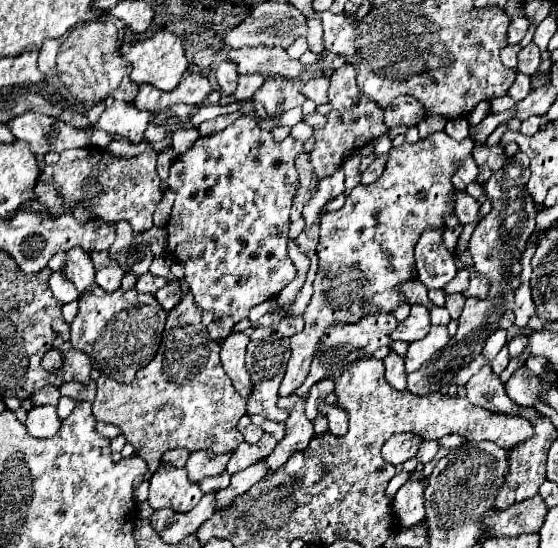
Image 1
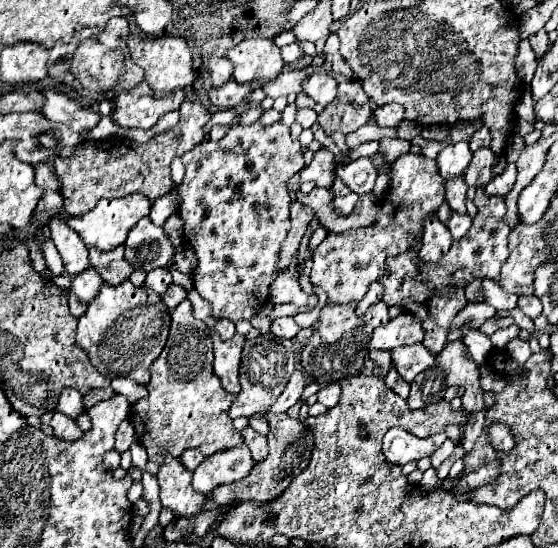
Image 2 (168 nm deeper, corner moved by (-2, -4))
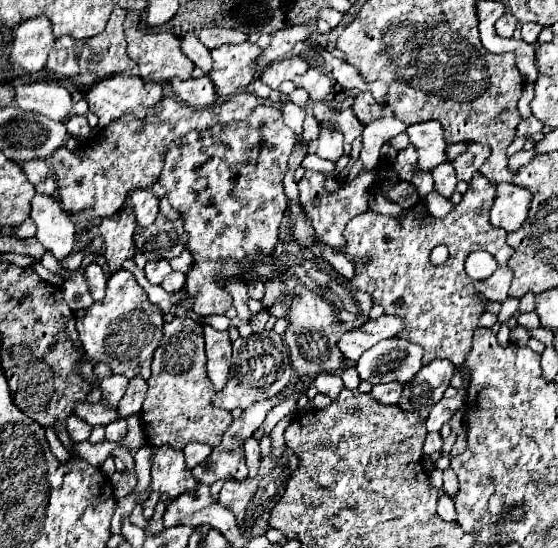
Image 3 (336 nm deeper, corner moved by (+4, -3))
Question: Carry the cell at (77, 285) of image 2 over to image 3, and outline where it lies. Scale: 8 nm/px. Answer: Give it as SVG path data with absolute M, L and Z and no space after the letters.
M90 263L86 267L86 279L88 279L88 285L90 285L90 291L92 291L92 297L96 301L104 299L104 293L106 293L106 277L104 277L104 271L98 263Z

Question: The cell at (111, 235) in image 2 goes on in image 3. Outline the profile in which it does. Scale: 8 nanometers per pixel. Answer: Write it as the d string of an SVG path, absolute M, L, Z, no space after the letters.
M134 189L128 193L128 199L132 199L134 205L134 213L136 213L136 223L148 227L150 223L154 223L156 215L158 215L158 205L160 199L148 191L148 189Z

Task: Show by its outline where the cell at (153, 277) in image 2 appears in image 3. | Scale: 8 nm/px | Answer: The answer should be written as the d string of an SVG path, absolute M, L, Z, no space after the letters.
M166 259L148 261L146 267L144 267L144 273L146 273L146 279L148 279L152 285L160 285L162 279L172 273L172 267L170 267L170 263L168 263Z

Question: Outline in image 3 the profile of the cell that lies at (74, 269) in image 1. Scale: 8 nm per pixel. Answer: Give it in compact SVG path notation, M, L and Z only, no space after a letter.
M36 193L30 207L30 217L36 223L36 239L56 259L68 257L74 251L76 227L70 221L70 215L62 209L60 201L56 197Z

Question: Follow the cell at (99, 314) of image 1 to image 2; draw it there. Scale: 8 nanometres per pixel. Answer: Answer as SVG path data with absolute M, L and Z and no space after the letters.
M130 280L118 286L102 284L96 298L88 302L86 314L78 320L76 342L88 354L90 364L108 378L132 378L138 384L150 380L148 368L160 356L170 330L170 314L158 294L136 288Z

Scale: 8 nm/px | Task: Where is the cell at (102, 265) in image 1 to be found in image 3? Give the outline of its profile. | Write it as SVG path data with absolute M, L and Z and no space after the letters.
M130 201L124 203L122 211L116 217L104 219L100 225L100 233L104 235L106 247L106 263L112 273L118 271L126 259L134 257L134 227L136 219Z

